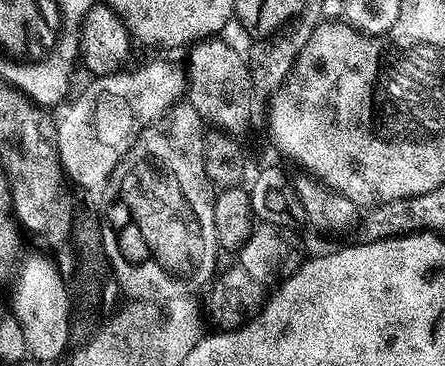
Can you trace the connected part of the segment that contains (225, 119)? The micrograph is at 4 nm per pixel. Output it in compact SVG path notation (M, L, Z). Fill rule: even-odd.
M221 38L202 40L188 49L193 72L187 76L187 103L195 106L195 114L205 121L210 129L224 133L230 138L245 136L253 120L253 83L246 57L241 56Z

